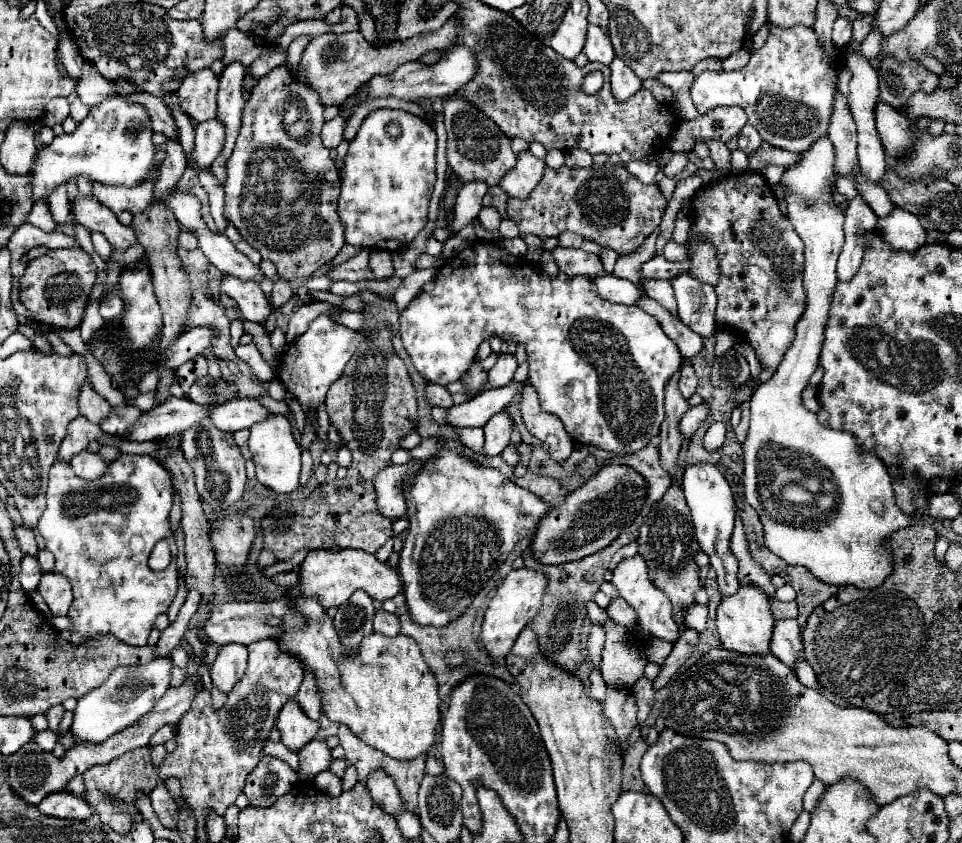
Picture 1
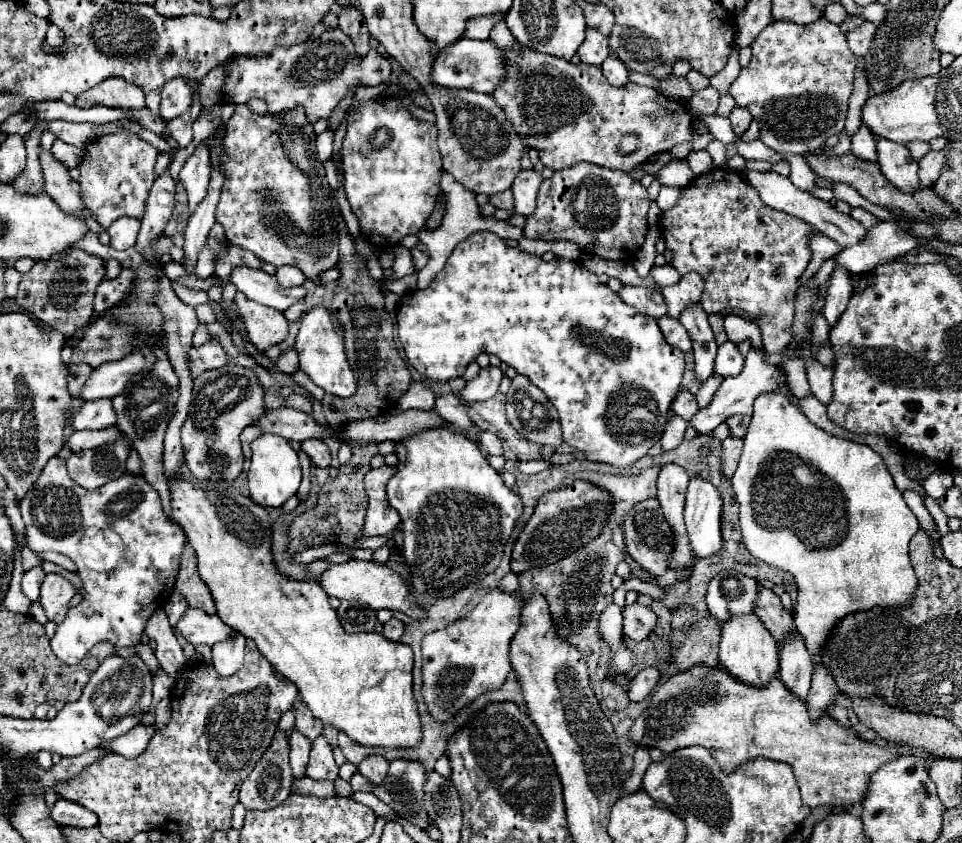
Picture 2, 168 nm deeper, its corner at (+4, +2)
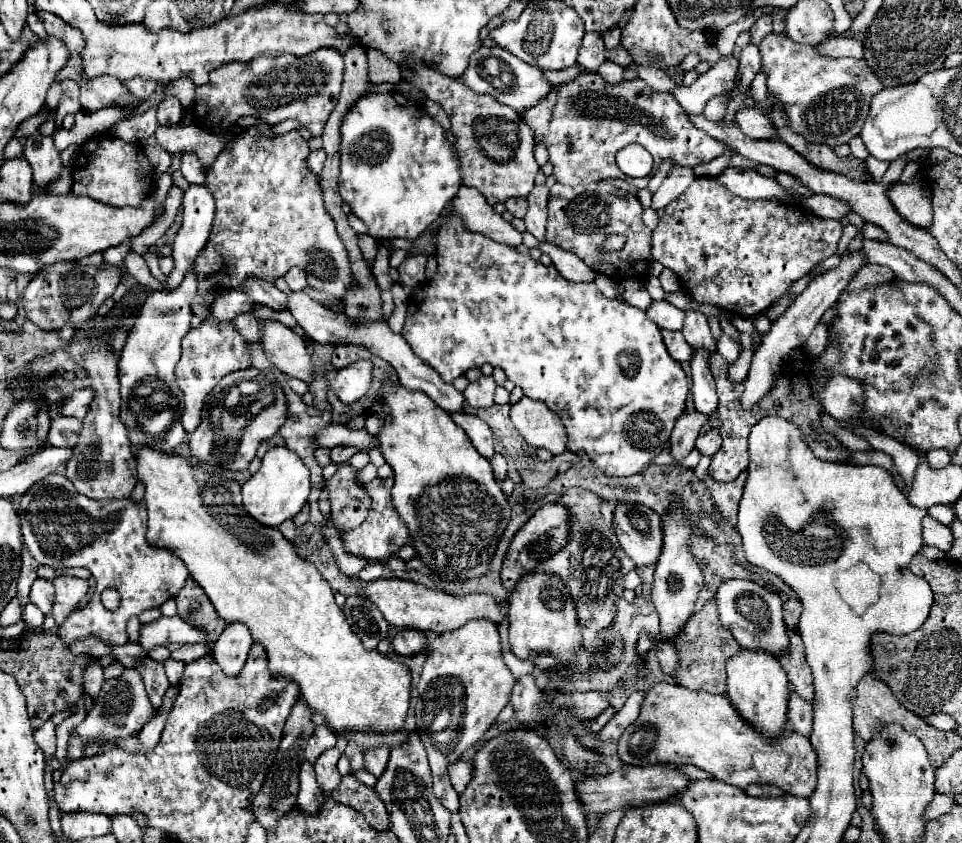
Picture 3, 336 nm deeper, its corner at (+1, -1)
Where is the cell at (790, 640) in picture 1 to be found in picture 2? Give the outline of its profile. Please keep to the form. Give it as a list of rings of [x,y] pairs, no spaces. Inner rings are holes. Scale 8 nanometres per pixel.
[[[795,632],[795,638],[791,638],[791,646],[787,646],[787,650],[779,650],[779,664],[779,678],[785,688],[799,700],[805,700],[813,666],[807,648],[803,648],[803,638],[799,632]]]

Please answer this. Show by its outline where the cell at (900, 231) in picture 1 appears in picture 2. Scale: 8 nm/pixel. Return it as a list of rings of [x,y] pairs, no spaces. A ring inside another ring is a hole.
[[[879,222],[869,230],[869,242],[849,246],[835,256],[835,266],[845,266],[853,274],[865,274],[877,268],[881,262],[895,260],[919,246],[915,236],[901,230],[895,222]]]

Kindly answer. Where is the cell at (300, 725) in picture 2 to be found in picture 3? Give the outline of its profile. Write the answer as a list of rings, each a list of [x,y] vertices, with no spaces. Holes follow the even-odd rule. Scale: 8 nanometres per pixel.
[[[318,725],[318,727],[314,729],[314,733],[312,733],[312,737],[310,737],[306,749],[304,749],[306,761],[314,763],[314,761],[318,759],[318,755],[320,755],[322,751],[334,747],[334,743],[336,743],[336,733],[334,733],[330,727],[326,727],[326,725]]]

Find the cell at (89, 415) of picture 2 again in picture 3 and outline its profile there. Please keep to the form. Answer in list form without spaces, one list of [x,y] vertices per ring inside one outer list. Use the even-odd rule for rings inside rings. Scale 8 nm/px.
[[[72,417],[52,419],[50,431],[48,431],[50,447],[74,447],[80,433],[82,433],[82,421]]]

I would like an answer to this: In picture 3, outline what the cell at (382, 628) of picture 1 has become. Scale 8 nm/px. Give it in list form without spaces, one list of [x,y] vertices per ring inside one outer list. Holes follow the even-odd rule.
[[[402,629],[392,639],[392,649],[400,655],[414,655],[422,651],[424,645],[426,645],[426,637],[422,637],[422,633],[416,629]]]

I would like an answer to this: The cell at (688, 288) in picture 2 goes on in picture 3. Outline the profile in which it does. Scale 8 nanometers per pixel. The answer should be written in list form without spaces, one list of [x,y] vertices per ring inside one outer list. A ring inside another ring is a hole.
[[[686,311],[682,335],[692,345],[692,349],[700,349],[700,347],[704,347],[708,351],[714,351],[716,349],[716,339],[710,333],[708,319],[700,311]]]

